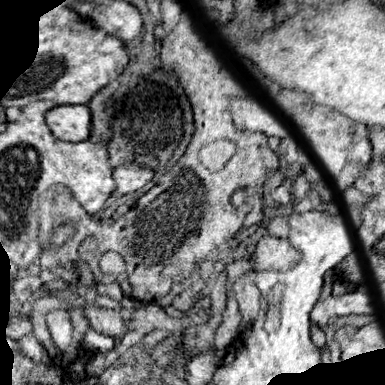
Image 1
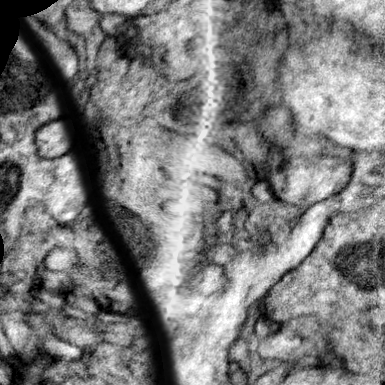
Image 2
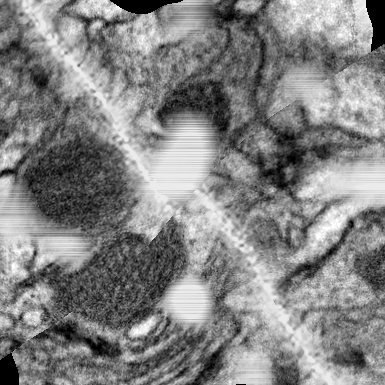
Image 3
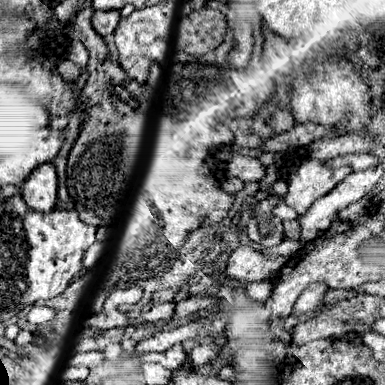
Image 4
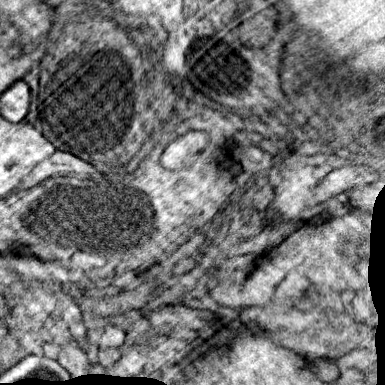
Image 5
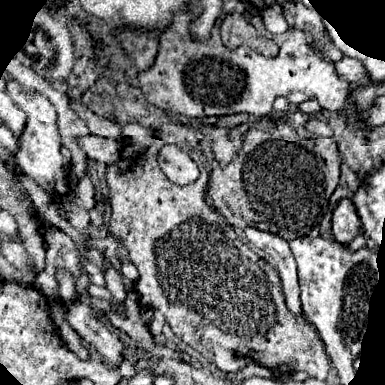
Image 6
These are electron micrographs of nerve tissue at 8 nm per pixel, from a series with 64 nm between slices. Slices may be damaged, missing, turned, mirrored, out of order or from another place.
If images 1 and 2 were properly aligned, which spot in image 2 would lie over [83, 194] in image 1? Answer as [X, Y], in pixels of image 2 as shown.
[57, 207]

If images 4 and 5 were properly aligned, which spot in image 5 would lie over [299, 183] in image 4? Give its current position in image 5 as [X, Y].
[288, 173]

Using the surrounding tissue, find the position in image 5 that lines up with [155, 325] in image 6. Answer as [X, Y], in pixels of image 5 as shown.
[117, 286]

